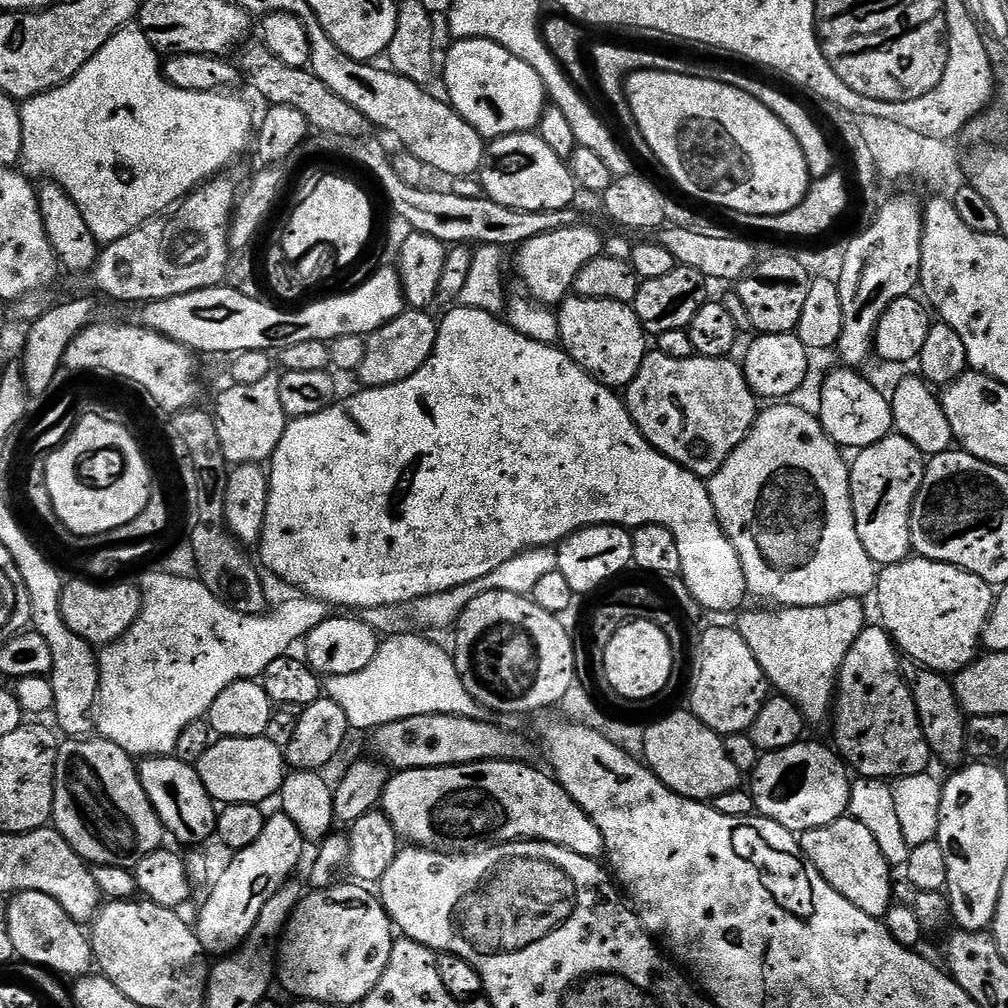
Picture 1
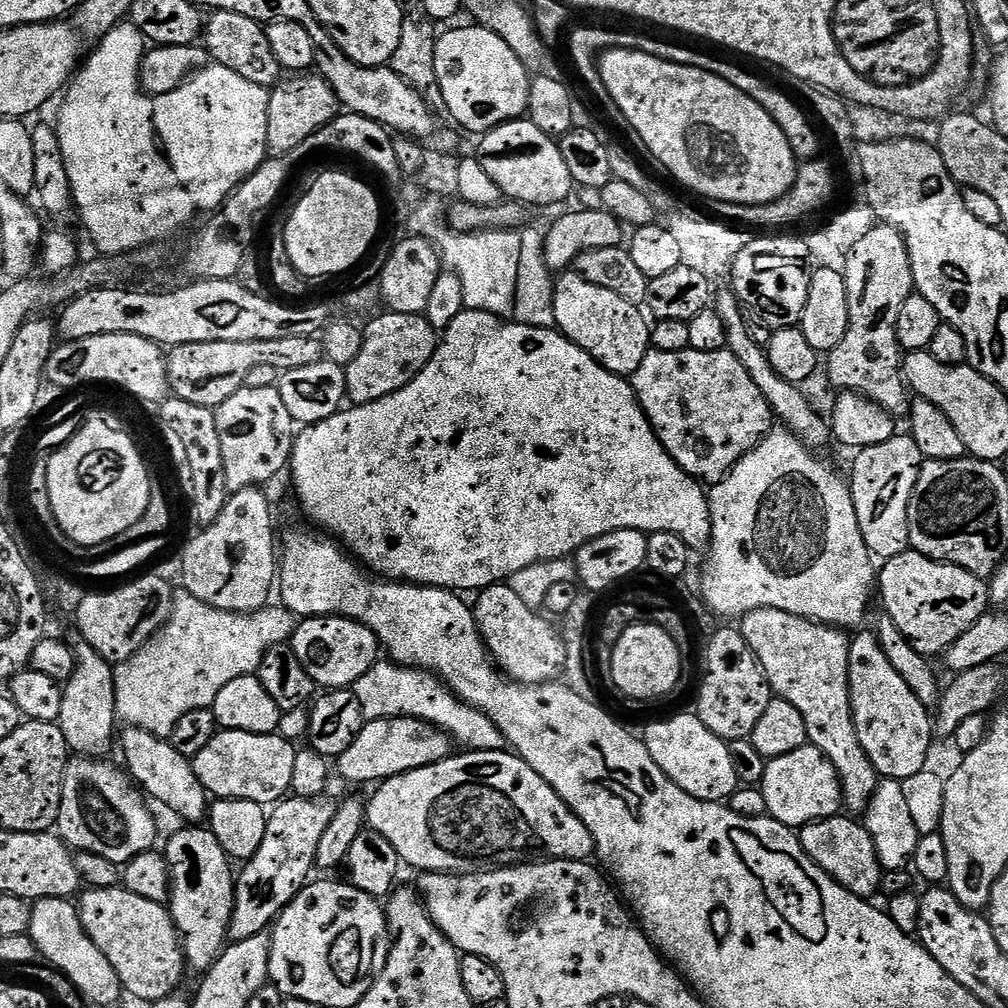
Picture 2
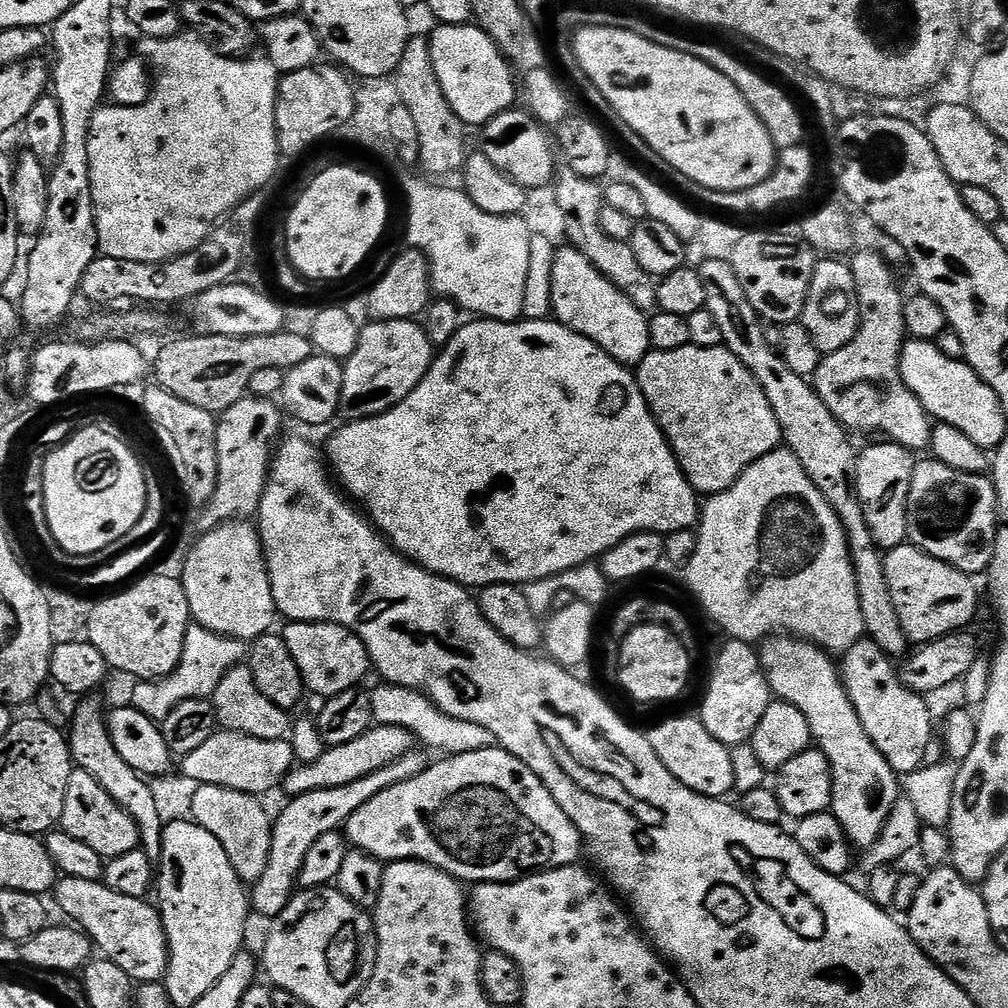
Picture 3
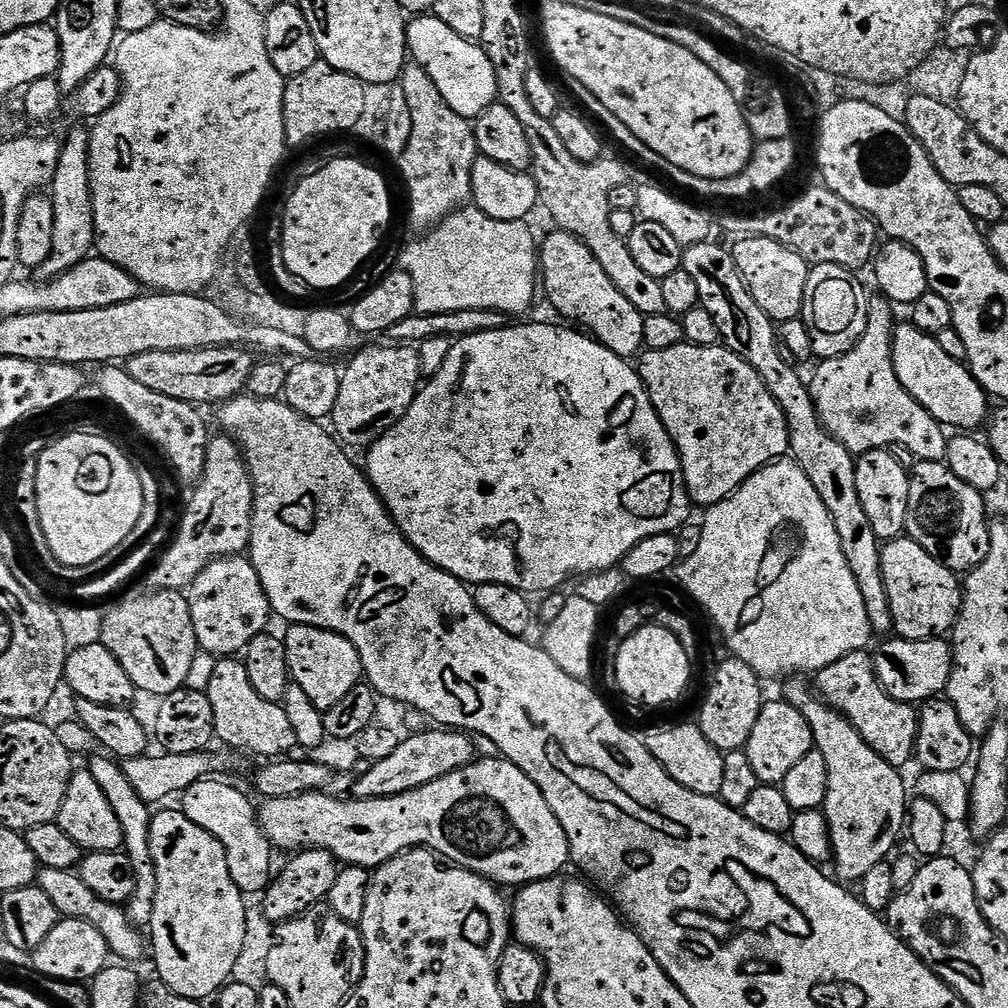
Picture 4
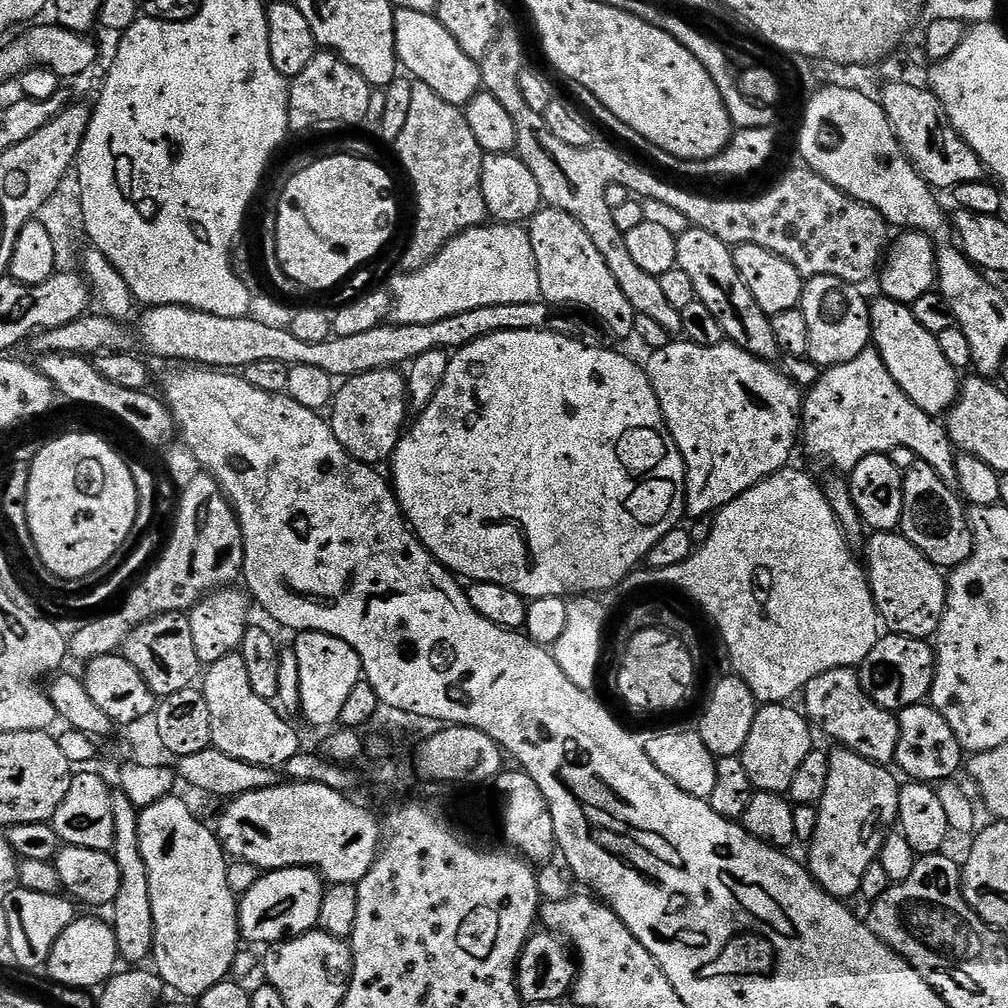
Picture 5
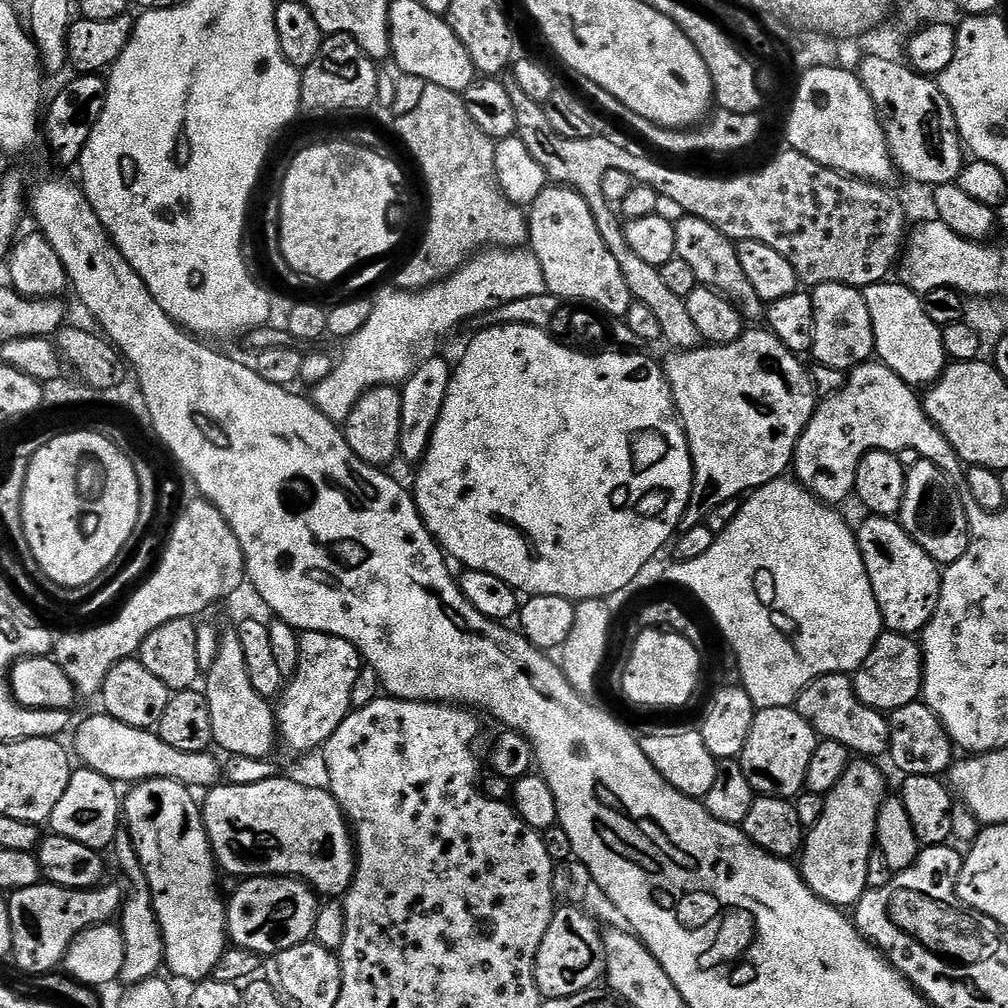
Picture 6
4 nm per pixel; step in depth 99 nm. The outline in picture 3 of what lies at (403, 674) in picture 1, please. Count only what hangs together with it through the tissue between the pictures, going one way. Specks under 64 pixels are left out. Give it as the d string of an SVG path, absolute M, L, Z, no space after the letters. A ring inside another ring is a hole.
M387 682L379 685L381 688L371 689L372 718L377 725L398 726L406 728L417 741L425 744L423 747L441 748L444 756L457 756L458 754L470 754L474 750L486 750L497 747L494 734L486 730L486 726L478 726L474 722L462 722L462 718L454 718L447 714L429 700L423 692L417 692L415 688L403 688L397 684Z

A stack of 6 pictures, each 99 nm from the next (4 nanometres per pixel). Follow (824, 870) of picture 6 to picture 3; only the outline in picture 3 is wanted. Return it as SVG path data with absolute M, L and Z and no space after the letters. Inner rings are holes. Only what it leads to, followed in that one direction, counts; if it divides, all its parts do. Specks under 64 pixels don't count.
M787 634L765 639L759 654L760 666L764 669L764 675L768 677L768 685L772 687L773 697L785 700L790 706L802 710L806 718L806 726L810 726L813 745L819 748L822 754L826 754L832 771L830 811L838 818L842 830L848 835L848 843L860 850L872 848L883 834L883 828L891 816L891 811L894 810L896 800L902 796L902 784L898 774L890 766L890 762L882 758L878 746L870 742L870 734L862 730L862 722L844 688L842 672L837 661L835 664L832 661L835 659L818 645L810 644L806 640L797 640Z

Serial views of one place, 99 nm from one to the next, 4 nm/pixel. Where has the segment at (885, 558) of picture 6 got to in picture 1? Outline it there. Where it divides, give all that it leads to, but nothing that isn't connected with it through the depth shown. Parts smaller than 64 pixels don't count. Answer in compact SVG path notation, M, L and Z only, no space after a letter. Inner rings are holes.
M909 558L879 569L875 600L880 607L879 623L911 663L932 672L955 674L977 659L981 651L994 588L953 564Z

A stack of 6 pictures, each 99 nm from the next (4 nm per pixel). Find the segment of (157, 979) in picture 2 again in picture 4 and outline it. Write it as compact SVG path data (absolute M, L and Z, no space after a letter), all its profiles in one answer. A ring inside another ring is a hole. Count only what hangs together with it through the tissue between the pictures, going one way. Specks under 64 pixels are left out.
M40 868L38 886L46 894L46 898L50 898L50 902L54 902L54 906L59 910L61 917L86 920L94 925L102 934L102 938L106 938L109 953L115 959L116 956L120 959L117 961L136 962L132 960L142 959L144 952L146 956L145 937L144 940L140 937L141 929L132 923L127 911L121 905L111 904L102 898L98 898L98 894L94 894L94 890L90 890L90 886L86 886L86 882L82 882L82 878L75 871Z

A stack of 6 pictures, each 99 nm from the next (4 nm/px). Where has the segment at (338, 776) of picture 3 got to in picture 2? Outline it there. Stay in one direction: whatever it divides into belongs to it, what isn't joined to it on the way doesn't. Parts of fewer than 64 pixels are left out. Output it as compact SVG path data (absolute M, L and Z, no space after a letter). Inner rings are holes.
M391 716L385 720L368 720L360 733L346 746L342 755L335 757L334 768L340 771L344 780L352 784L368 784L371 780L383 782L410 770L442 762L453 755L454 741L448 733L425 720L413 716Z

